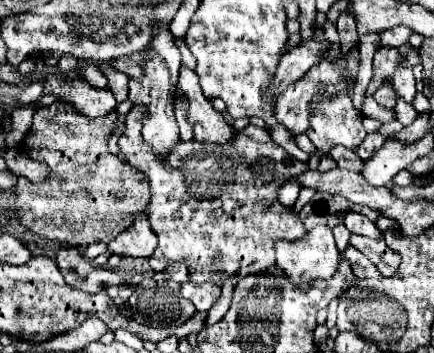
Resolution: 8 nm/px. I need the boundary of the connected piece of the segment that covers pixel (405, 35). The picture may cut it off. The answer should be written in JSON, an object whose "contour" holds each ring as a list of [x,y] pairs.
{"contour":[[[402,26],[390,28],[378,36],[378,48],[400,48],[402,44],[408,42],[410,34],[412,34],[410,28],[402,28]]]}

